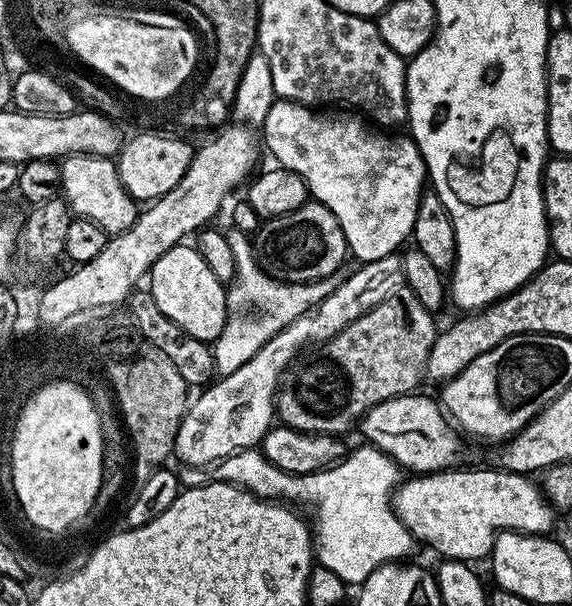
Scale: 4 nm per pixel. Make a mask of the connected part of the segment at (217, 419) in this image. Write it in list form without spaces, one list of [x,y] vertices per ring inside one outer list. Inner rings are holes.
[[[398,253],[388,255],[387,258],[377,259],[375,262],[363,264],[359,272],[355,273],[347,282],[339,285],[335,291],[319,302],[313,311],[296,318],[284,329],[273,335],[246,364],[240,366],[235,372],[216,379],[205,389],[202,389],[198,393],[200,394],[198,397],[197,395],[194,397],[185,411],[184,418],[181,419],[174,444],[174,457],[179,458],[189,466],[205,468],[217,463],[218,460],[225,460],[232,453],[256,447],[274,423],[274,400],[280,387],[281,378],[289,364],[304,351],[302,348],[330,340],[351,322],[357,321],[368,309],[373,309],[375,305],[378,305],[379,302],[389,297],[391,293],[396,292],[403,285],[402,262]]]

